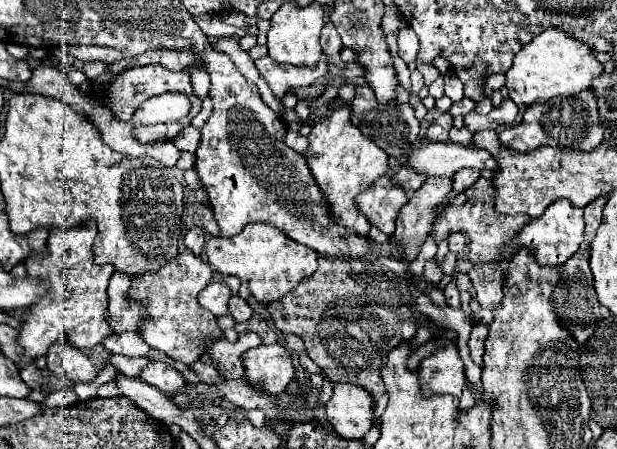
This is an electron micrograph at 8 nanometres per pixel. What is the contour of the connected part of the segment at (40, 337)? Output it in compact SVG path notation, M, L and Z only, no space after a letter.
M93 220L77 224L69 230L51 230L47 238L47 254L39 256L35 252L27 258L27 274L47 278L51 282L51 292L33 304L25 314L25 322L19 332L19 344L25 348L21 366L37 356L45 356L49 348L61 340L67 340L73 346L85 350L101 344L107 336L113 334L105 314L109 306L107 284L115 268L113 264L95 264L95 236L97 224Z

